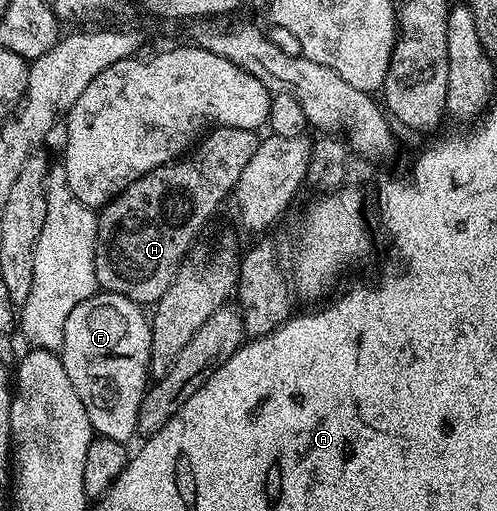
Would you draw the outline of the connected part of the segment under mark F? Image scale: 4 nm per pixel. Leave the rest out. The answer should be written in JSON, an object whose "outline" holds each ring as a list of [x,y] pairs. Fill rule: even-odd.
{"outline":[[[96,291],[95,295],[85,298],[81,306],[73,309],[73,314],[69,314],[69,319],[65,321],[65,342],[61,349],[61,359],[65,366],[65,374],[69,374],[69,382],[73,382],[73,390],[77,390],[77,398],[81,398],[81,406],[85,406],[85,414],[89,414],[91,430],[95,436],[104,436],[124,442],[130,441],[130,436],[136,435],[137,414],[143,401],[143,393],[149,387],[149,350],[151,349],[151,322],[148,313],[140,305],[133,303],[125,294],[116,292]]]}

